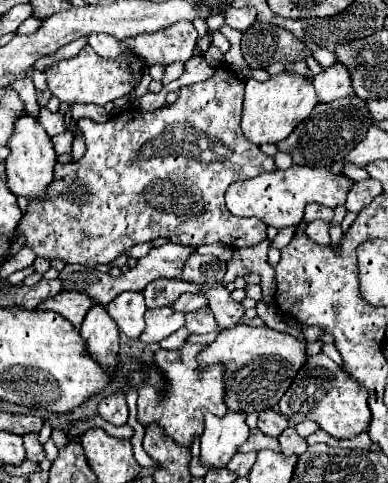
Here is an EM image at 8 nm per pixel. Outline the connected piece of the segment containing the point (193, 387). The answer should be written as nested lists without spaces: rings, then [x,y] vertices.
[[[183,344],[177,350],[159,350],[155,354],[155,364],[165,372],[165,378],[169,382],[169,394],[165,398],[159,398],[157,390],[153,386],[143,386],[139,390],[137,400],[137,420],[143,428],[149,424],[157,424],[163,428],[165,436],[169,436],[177,446],[189,448],[195,438],[203,432],[203,412],[211,412],[215,416],[225,416],[227,408],[223,404],[223,368],[219,364],[209,366],[205,372],[197,372],[197,352],[201,352],[203,346],[199,344]]]

